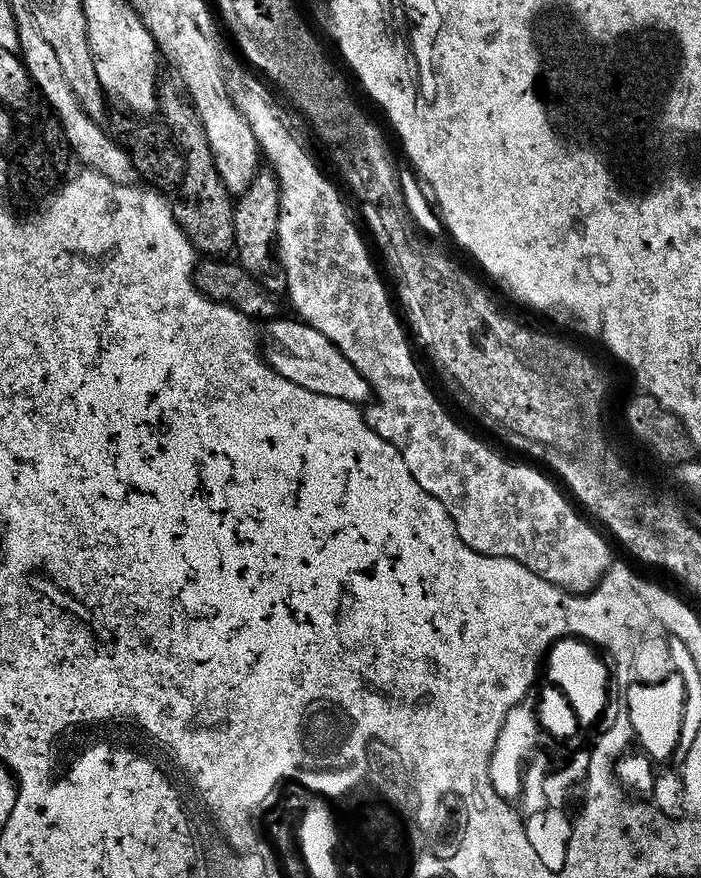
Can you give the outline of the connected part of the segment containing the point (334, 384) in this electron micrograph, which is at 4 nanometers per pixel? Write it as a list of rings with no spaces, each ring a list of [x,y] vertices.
[[[299,318],[280,319],[267,321],[263,325],[264,332],[262,328],[262,355],[279,376],[314,394],[342,398],[357,406],[363,405],[369,399],[370,389],[366,378],[362,378],[362,374],[354,370],[350,358],[346,358],[346,354],[342,354],[342,350],[338,350],[338,346],[334,346],[334,342],[326,338],[326,334],[314,330]]]

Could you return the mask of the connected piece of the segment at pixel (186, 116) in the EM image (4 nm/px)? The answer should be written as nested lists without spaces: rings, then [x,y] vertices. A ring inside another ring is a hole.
[[[161,87],[158,92],[159,115],[164,115],[163,123],[176,147],[183,150],[184,157],[184,177],[175,193],[176,200],[171,201],[172,216],[197,253],[208,258],[220,258],[231,253],[236,246],[234,214],[232,213],[234,196],[233,193],[226,190],[226,186],[218,174],[218,166],[214,166],[214,154],[210,154],[210,146],[206,142],[206,132],[192,108],[192,101],[179,87],[176,88]]]

